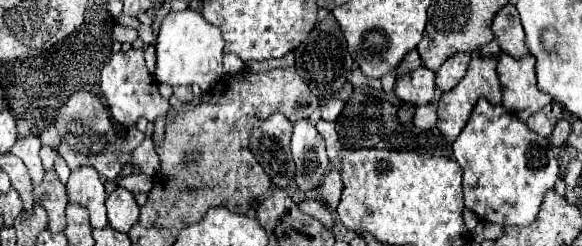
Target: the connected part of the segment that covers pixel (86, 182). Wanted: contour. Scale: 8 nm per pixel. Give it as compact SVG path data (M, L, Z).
M84 166L84 168L72 170L66 190L68 190L68 202L82 204L84 208L88 208L92 228L108 226L106 206L104 206L106 192L104 192L104 184L94 168Z

